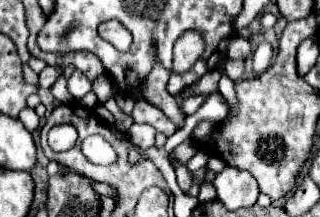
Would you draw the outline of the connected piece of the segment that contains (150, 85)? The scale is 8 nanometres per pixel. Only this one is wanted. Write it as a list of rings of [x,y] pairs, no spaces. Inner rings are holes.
[[[159,63],[153,67],[151,75],[147,77],[147,81],[141,85],[141,93],[147,101],[151,101],[155,107],[163,109],[163,113],[167,113],[171,117],[171,121],[177,125],[177,129],[183,129],[183,121],[185,115],[179,109],[179,103],[175,97],[171,97],[165,89],[167,79],[169,79],[169,71],[165,67],[161,67]]]

